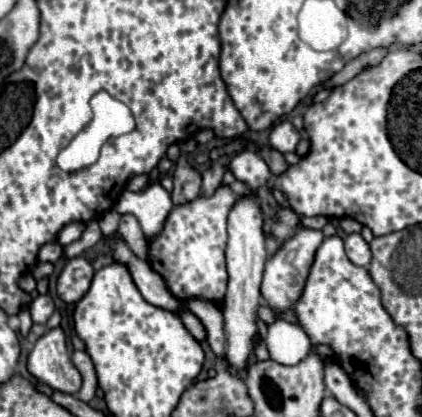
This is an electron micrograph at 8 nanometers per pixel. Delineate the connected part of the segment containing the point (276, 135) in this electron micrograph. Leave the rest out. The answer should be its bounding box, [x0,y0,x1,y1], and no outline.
[269,121,301,153]

